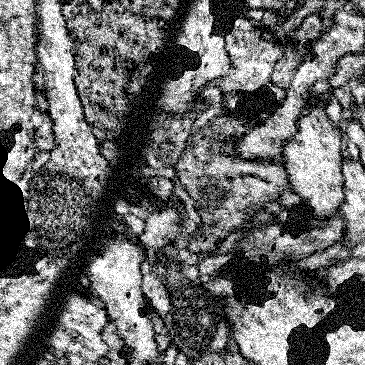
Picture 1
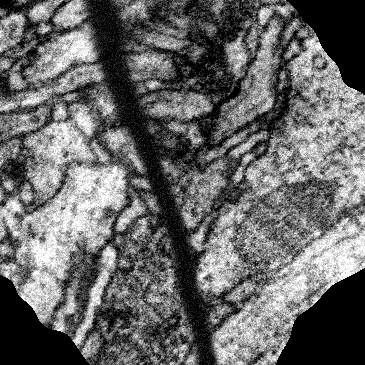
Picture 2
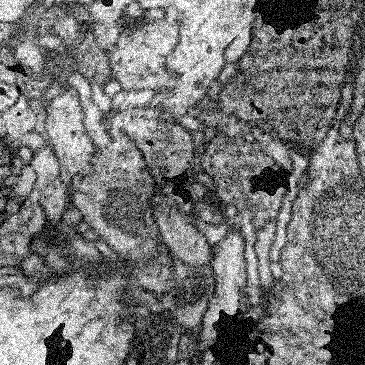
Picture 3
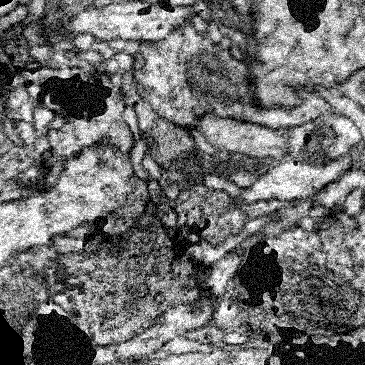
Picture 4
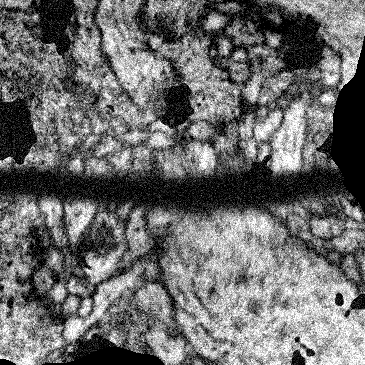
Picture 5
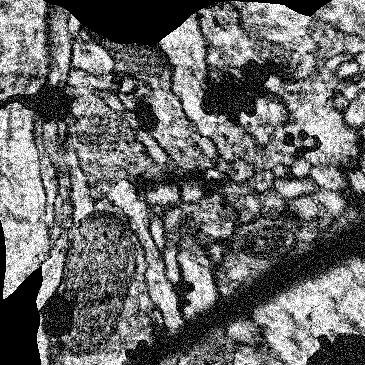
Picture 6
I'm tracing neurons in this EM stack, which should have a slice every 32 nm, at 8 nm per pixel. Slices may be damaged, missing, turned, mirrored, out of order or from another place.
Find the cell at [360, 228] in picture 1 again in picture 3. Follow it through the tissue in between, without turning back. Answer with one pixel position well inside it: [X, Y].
[27, 218]

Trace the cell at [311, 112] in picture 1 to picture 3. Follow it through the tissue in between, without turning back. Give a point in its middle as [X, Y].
[63, 118]

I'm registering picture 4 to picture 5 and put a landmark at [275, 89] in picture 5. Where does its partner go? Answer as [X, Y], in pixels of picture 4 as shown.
[58, 56]

